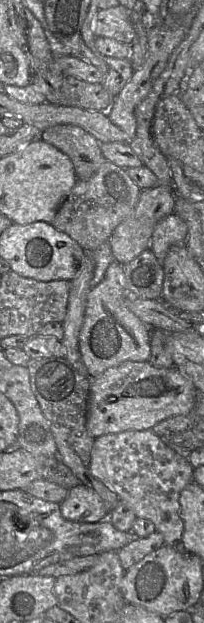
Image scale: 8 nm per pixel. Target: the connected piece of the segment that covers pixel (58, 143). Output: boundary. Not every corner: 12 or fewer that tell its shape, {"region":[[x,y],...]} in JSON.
{"region":[[74,125],[38,138],[70,158],[78,180],[107,161],[98,140]]}

